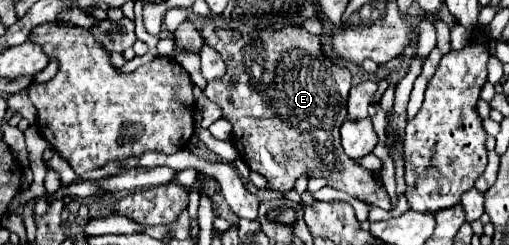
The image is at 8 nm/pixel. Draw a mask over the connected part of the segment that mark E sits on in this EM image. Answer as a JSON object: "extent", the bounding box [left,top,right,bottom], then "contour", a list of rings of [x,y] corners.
{"extent":[199,24,391,210],"contour":[[[203,24],[203,28],[199,30],[201,38],[205,40],[205,44],[209,44],[213,50],[217,50],[227,66],[225,70],[225,76],[215,80],[213,86],[205,86],[205,96],[215,102],[221,110],[223,110],[223,118],[229,120],[233,124],[233,138],[231,138],[231,144],[233,148],[237,150],[239,158],[253,170],[253,172],[259,172],[261,176],[265,176],[269,180],[269,188],[271,190],[291,190],[295,186],[295,180],[299,176],[309,176],[309,178],[325,178],[327,180],[327,186],[331,188],[337,188],[337,190],[343,190],[347,192],[349,196],[357,198],[357,200],[363,200],[363,202],[369,202],[373,206],[379,206],[383,210],[391,210],[391,202],[389,202],[389,196],[383,188],[379,188],[379,182],[373,178],[373,172],[357,166],[349,156],[345,156],[341,144],[339,144],[339,128],[341,128],[341,120],[347,116],[347,96],[349,96],[349,90],[351,90],[351,72],[347,68],[341,68],[341,66],[335,66],[335,64],[329,64],[329,58],[323,56],[323,50],[321,50],[321,42],[317,36],[309,34],[303,26],[287,26],[287,28],[281,28],[281,30],[275,30],[275,28],[265,28],[265,30],[251,30],[251,32],[237,32],[237,30],[231,30],[231,28],[217,28],[213,24]]]}

